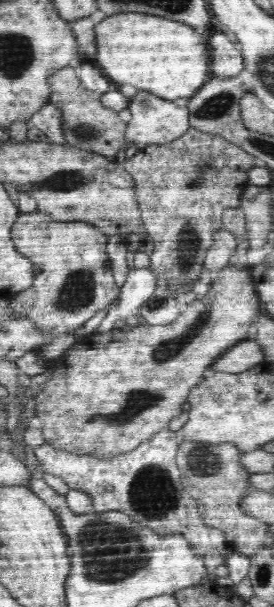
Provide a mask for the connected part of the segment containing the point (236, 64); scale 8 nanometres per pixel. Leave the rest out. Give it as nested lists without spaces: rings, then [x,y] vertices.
[[[213,33],[209,39],[213,49],[213,75],[215,77],[237,77],[245,68],[242,48],[238,40],[229,37],[229,33]]]

